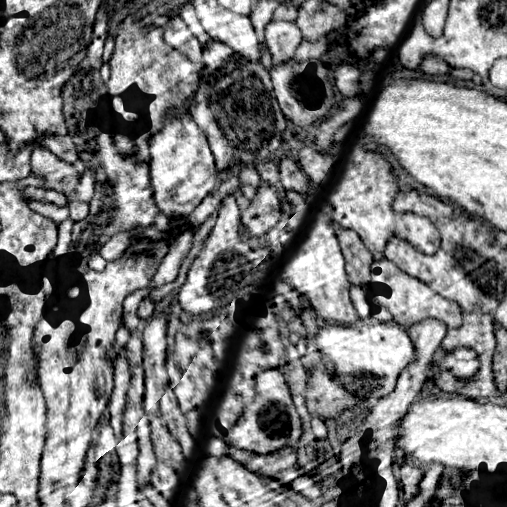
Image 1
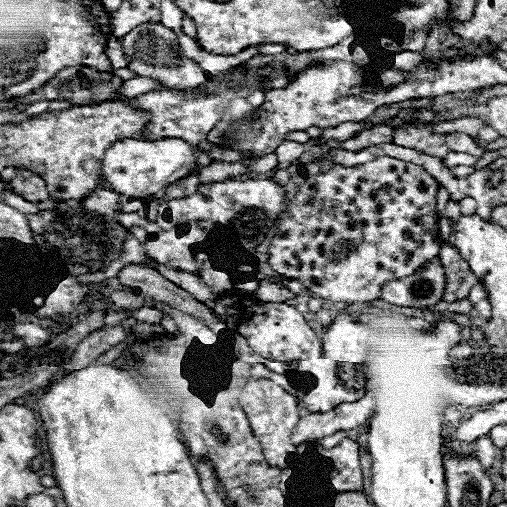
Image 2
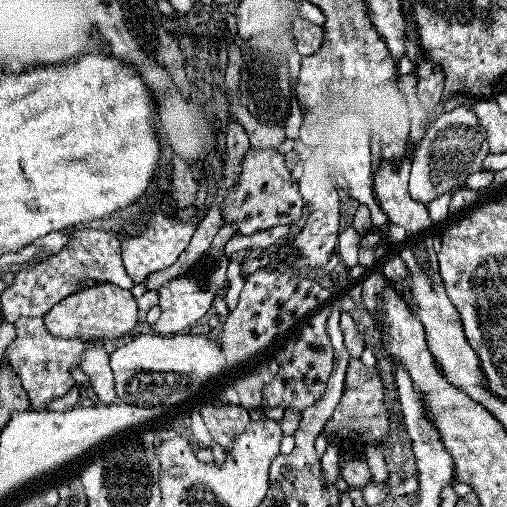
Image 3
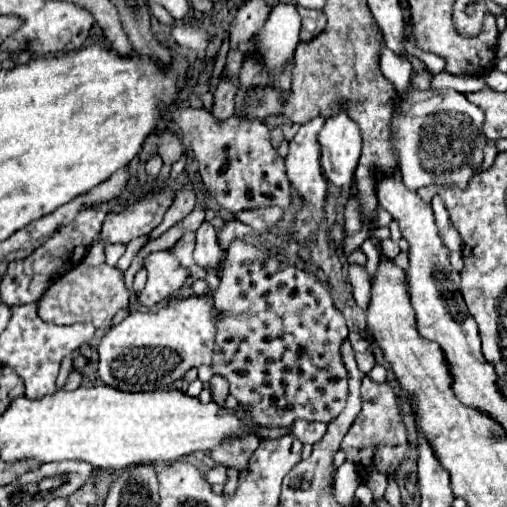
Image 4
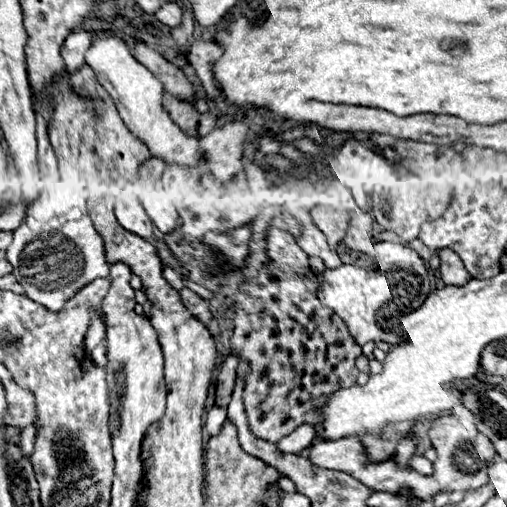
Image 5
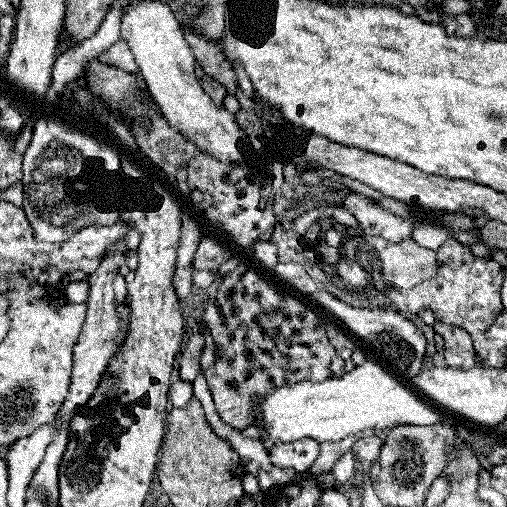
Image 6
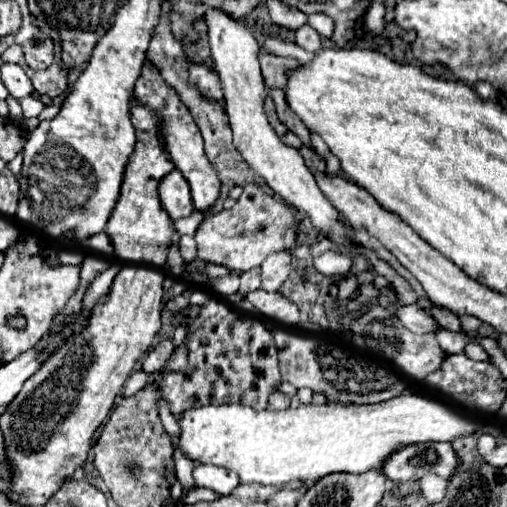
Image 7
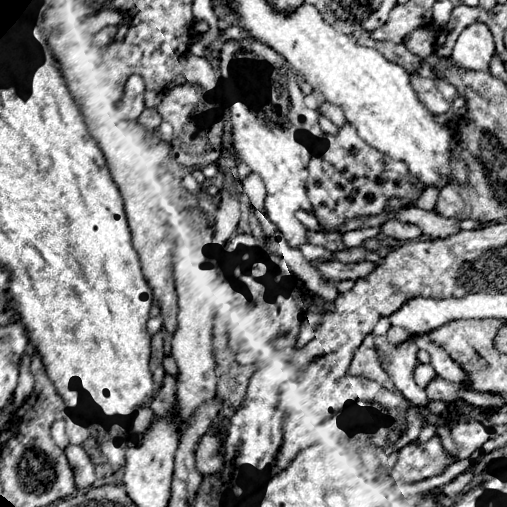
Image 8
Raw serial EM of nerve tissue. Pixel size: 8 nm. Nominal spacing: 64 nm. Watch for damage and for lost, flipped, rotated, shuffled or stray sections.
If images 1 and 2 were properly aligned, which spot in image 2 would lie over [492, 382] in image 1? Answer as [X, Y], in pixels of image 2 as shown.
[350, 495]

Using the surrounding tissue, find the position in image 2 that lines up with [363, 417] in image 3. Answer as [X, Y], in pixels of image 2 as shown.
[442, 131]

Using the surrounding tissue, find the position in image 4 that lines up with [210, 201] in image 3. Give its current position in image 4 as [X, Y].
[193, 159]

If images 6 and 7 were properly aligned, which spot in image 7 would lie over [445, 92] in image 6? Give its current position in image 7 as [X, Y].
[506, 195]

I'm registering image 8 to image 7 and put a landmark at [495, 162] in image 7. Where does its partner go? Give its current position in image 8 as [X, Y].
[25, 222]

